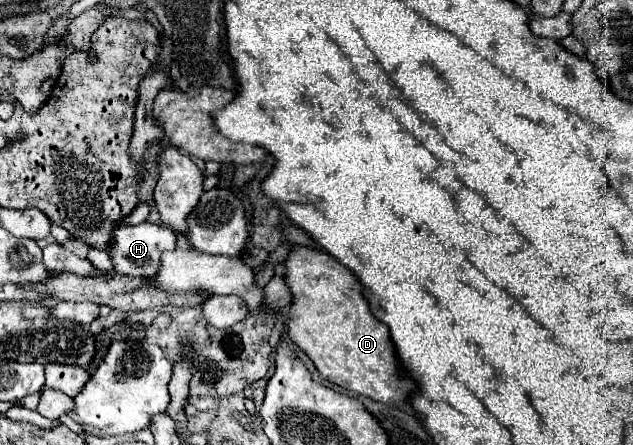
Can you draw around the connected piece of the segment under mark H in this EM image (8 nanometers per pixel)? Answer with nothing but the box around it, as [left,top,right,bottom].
[109,223,177,277]

